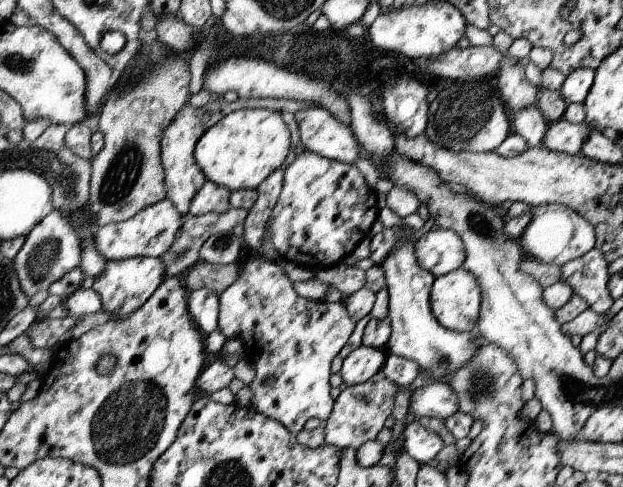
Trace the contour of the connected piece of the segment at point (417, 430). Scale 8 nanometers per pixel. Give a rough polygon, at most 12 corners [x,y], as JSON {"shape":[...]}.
{"shape":[[417,419],[405,428],[405,452],[420,465],[445,446]]}

